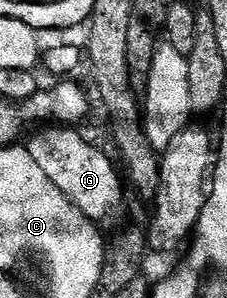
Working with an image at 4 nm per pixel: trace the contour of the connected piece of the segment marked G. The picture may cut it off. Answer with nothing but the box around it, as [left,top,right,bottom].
[28,127,124,223]

